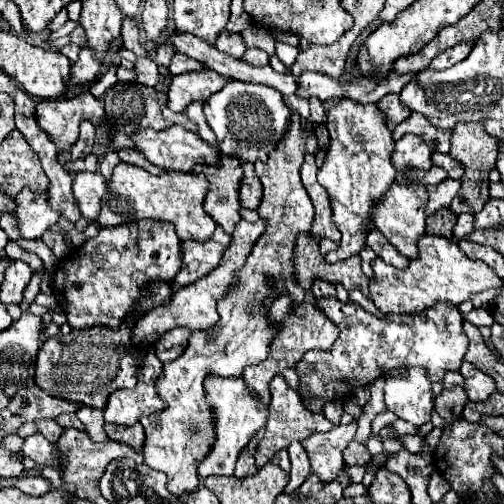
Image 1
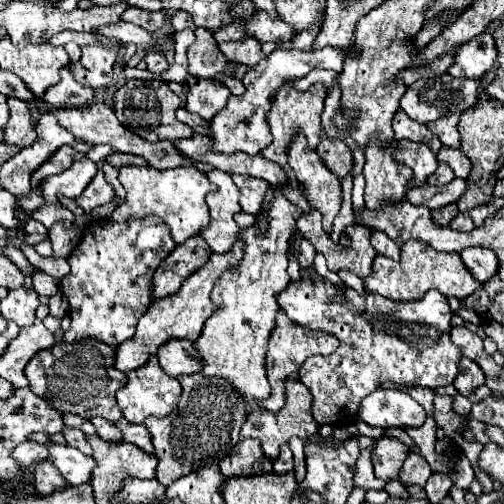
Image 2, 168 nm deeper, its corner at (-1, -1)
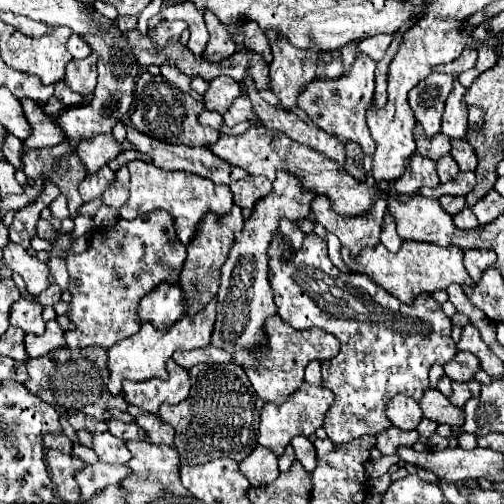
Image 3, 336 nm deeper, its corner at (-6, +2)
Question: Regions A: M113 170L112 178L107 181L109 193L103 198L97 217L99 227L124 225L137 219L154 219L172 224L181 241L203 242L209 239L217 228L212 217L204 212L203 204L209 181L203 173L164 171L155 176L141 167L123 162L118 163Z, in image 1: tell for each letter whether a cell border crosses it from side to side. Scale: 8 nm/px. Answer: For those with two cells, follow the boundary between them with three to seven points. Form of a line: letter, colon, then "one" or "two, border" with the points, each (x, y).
A: one

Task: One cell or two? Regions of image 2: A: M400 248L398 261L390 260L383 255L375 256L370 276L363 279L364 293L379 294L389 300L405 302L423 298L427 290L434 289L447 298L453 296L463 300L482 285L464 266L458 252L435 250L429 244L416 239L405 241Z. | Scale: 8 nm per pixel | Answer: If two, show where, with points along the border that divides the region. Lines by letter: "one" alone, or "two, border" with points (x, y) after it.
A: one

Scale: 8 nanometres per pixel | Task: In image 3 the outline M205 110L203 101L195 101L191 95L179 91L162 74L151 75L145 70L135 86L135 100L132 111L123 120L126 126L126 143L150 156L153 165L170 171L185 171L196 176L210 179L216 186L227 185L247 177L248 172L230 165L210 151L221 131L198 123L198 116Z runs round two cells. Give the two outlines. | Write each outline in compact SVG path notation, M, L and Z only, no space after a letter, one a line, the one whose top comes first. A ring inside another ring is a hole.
M145 70L141 78L138 78L135 86L135 100L132 111L127 119L131 125L160 141L186 147L209 147L213 146L220 137L221 131L198 123L198 116L205 110L203 101L195 101L191 95L179 91L173 83L169 83L162 74L151 75Z
M123 120L124 126L126 126L127 137L126 143L140 151L140 153L145 153L150 156L153 165L159 167L160 169L170 170L170 171L185 171L185 173L193 173L196 176L210 179L214 182L216 186L227 185L242 180L247 177L248 172L240 167L230 165L228 161L220 159L220 157L215 156L209 147L186 147L181 145L174 145L168 142L160 141L153 137L149 137L145 133L140 133L134 126L131 125L131 120Z

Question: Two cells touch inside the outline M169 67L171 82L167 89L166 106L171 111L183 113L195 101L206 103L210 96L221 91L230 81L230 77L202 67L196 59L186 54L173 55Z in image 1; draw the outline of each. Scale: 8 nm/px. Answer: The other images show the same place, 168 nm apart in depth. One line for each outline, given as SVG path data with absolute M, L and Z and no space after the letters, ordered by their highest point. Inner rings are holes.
M182 53L174 54L171 62L172 64L169 67L171 76L203 69L200 62L196 61L196 59L191 59L188 55Z
M207 67L173 75L167 89L166 106L171 111L183 113L195 101L206 103L210 96L221 91L230 81L233 81L230 77L224 77Z

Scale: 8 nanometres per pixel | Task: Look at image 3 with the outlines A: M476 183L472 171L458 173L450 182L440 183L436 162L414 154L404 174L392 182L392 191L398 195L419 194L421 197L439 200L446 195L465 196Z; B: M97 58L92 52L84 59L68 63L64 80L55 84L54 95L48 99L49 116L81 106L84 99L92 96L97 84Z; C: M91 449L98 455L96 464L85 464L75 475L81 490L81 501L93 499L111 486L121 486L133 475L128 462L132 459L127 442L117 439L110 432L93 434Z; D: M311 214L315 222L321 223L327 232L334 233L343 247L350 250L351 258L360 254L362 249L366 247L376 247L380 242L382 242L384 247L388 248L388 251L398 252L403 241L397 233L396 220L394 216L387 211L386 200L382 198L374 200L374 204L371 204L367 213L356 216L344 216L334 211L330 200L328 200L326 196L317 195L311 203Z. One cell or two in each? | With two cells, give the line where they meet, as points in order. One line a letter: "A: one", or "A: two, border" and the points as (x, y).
A: two, border (440, 184), (433, 187), (424, 186), (419, 193)
B: two, border (64, 80), (64, 83), (83, 99)
C: two, border (99, 461), (113, 463), (127, 464)
D: two, border (386, 210), (380, 223), (379, 238), (381, 241)

